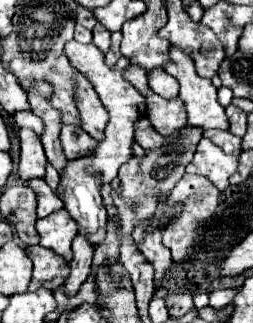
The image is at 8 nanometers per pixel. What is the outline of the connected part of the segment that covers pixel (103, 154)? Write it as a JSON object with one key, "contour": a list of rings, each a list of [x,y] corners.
{"contour":[[[70,40],[64,48],[70,64],[80,70],[90,84],[94,86],[96,94],[100,96],[104,108],[110,114],[110,122],[104,130],[104,140],[98,142],[98,146],[88,154],[80,156],[76,160],[68,160],[66,168],[60,172],[60,186],[64,188],[58,198],[64,202],[64,208],[68,214],[78,222],[78,232],[84,234],[94,246],[98,246],[104,240],[106,234],[106,208],[102,204],[100,188],[110,184],[118,176],[118,168],[126,164],[132,158],[132,144],[134,144],[134,124],[146,116],[146,98],[124,78],[124,70],[128,68],[128,60],[120,58],[114,68],[110,68],[104,62],[104,54],[94,44],[80,44],[76,40]]]}

